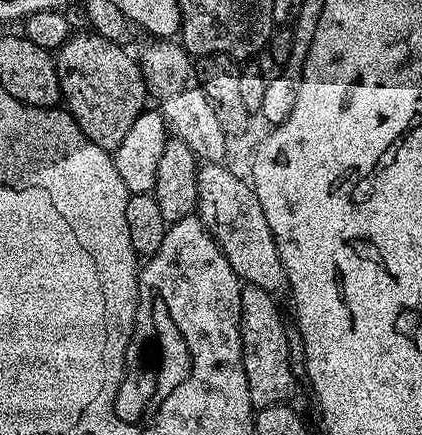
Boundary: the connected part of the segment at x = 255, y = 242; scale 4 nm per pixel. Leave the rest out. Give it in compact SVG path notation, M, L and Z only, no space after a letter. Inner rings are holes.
M203 163L199 166L199 174L197 175L197 216L199 222L205 226L207 230L210 231L211 237L216 241L217 244L221 247L221 251L225 255L225 259L229 259L229 267L233 267L233 271L235 274L244 279L246 282L249 282L252 285L256 285L257 287L261 287L269 294L275 295L278 294L278 289L281 290L287 284L287 276L285 275L285 267L281 263L281 255L277 251L277 247L275 246L275 240L273 239L273 231L269 231L269 222L265 219L265 211L261 211L261 203L257 199L257 195L255 194L254 189L251 188L250 184L246 180L243 181L238 177L237 174L234 173L231 169L226 169L226 164L223 163Z

